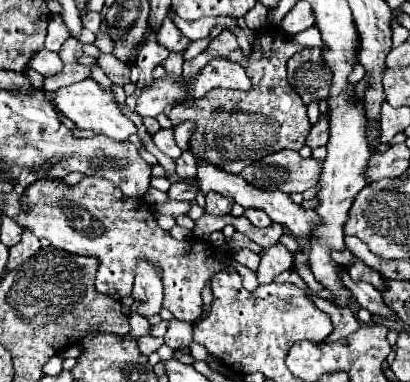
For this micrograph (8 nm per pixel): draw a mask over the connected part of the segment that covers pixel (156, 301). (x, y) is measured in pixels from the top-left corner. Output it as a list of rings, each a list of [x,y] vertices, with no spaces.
[[[139,262],[137,264],[135,284],[133,284],[131,294],[135,300],[143,302],[137,308],[139,314],[151,316],[161,310],[163,286],[161,286],[161,274],[157,274],[157,266],[153,266],[153,262]]]

